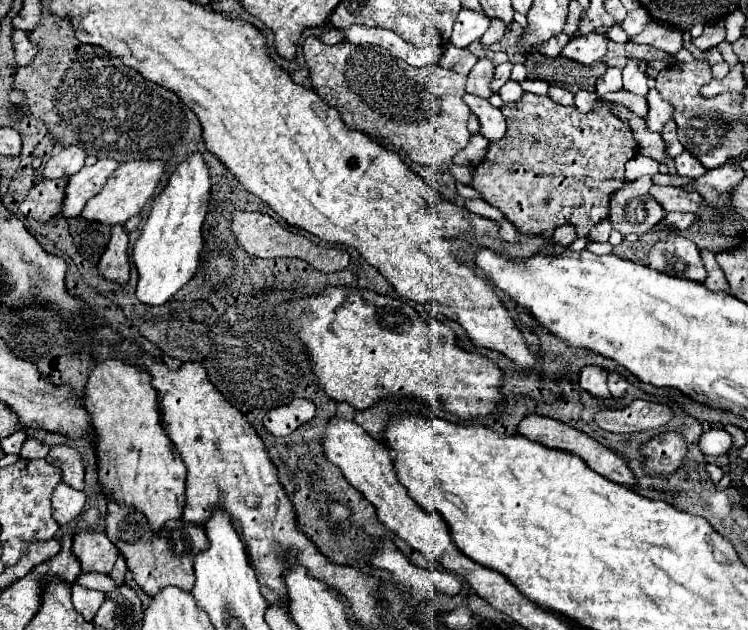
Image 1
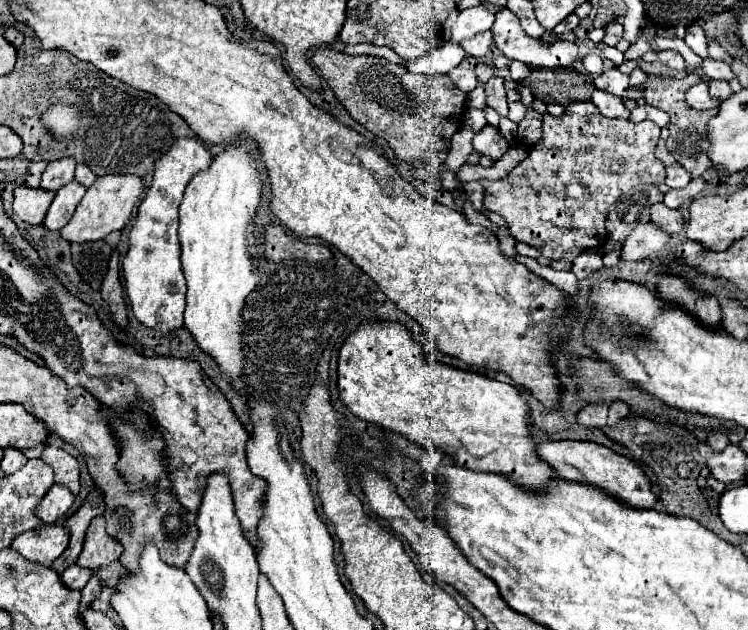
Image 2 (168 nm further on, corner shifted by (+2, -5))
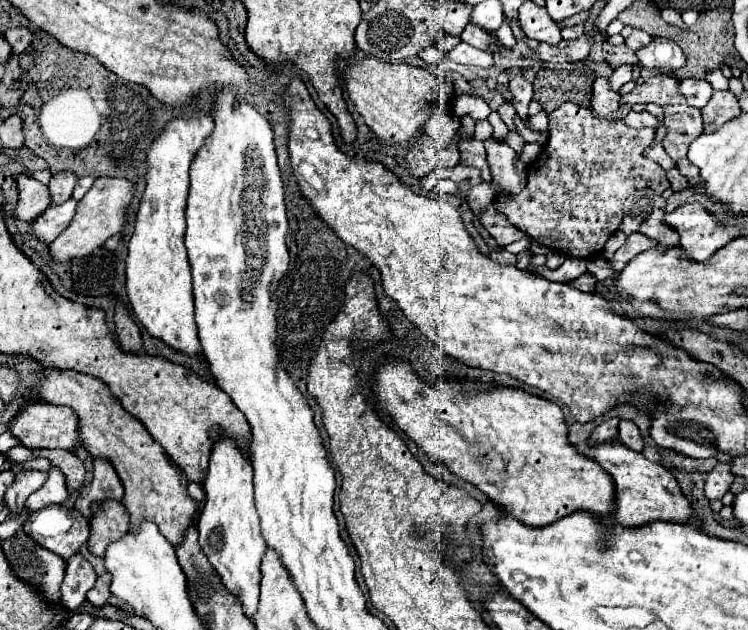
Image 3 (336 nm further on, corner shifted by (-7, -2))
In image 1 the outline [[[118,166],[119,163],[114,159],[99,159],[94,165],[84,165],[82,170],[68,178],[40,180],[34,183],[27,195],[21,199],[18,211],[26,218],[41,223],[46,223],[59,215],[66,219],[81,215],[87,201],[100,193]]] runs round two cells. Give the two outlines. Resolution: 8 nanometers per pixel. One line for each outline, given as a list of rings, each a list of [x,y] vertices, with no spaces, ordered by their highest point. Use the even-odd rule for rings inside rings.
[[[99,159],[94,165],[84,165],[82,170],[68,177],[61,216],[69,219],[81,215],[87,201],[100,193],[118,166],[114,159]]]
[[[68,178],[43,179],[34,183],[20,201],[19,212],[26,218],[46,223],[62,214]]]

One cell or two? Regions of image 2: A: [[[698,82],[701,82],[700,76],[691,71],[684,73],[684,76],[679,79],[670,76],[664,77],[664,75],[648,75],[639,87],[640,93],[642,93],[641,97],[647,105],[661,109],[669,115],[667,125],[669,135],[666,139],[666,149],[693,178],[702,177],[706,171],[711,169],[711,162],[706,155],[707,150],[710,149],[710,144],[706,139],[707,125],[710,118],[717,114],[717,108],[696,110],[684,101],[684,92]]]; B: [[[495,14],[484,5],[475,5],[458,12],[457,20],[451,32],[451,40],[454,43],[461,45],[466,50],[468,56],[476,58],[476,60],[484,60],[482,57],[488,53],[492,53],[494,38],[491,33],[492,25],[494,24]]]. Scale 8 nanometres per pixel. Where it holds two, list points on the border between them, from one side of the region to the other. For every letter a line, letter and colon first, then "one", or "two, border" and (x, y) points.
A: one
B: two, border (490, 30), (476, 33), (472, 37), (462, 39), (458, 43)

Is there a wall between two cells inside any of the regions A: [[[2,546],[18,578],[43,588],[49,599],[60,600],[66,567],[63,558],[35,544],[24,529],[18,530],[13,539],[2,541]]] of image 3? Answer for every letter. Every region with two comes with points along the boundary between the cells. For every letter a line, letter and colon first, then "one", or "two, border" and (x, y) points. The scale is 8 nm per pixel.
A: one

